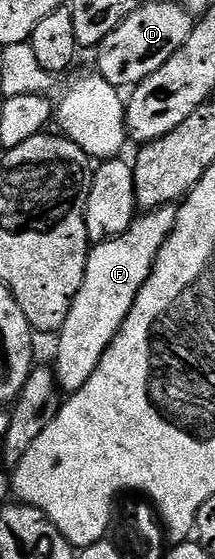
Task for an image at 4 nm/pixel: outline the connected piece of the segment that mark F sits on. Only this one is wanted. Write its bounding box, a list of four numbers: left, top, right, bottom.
[55,206,176,392]

